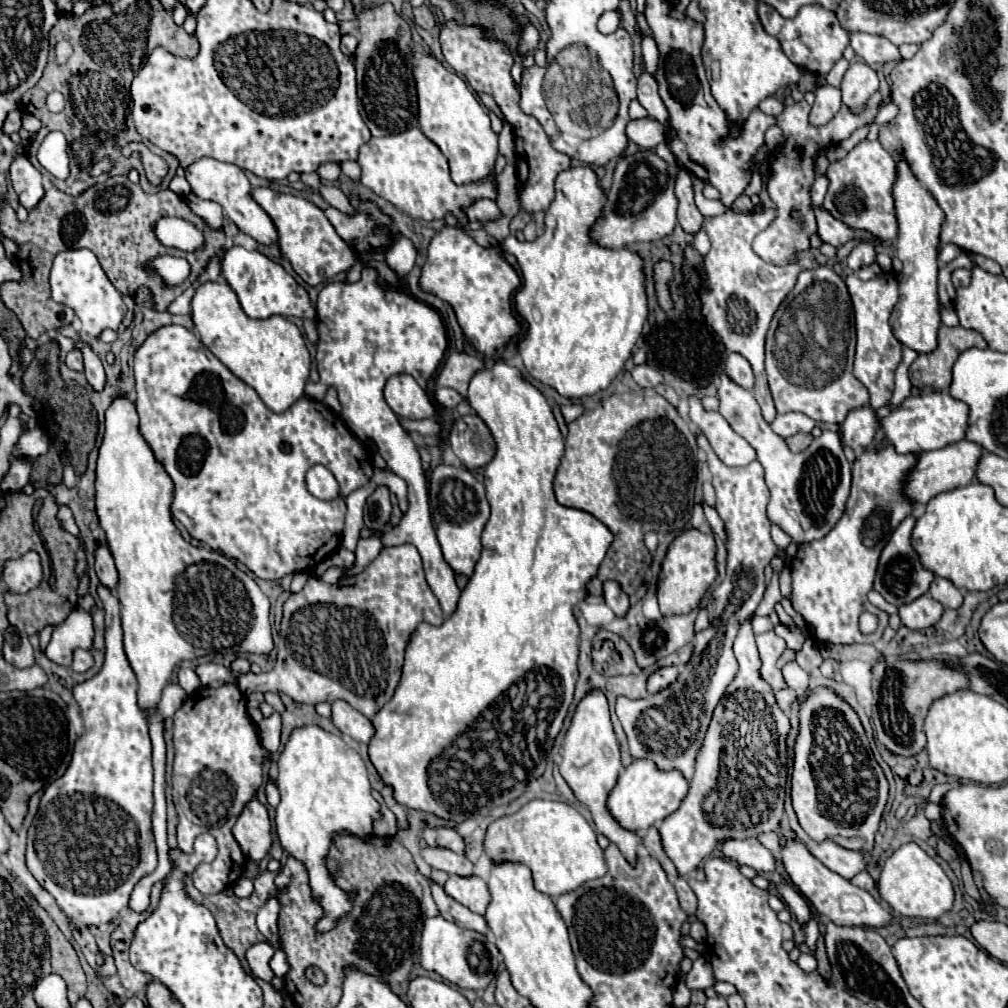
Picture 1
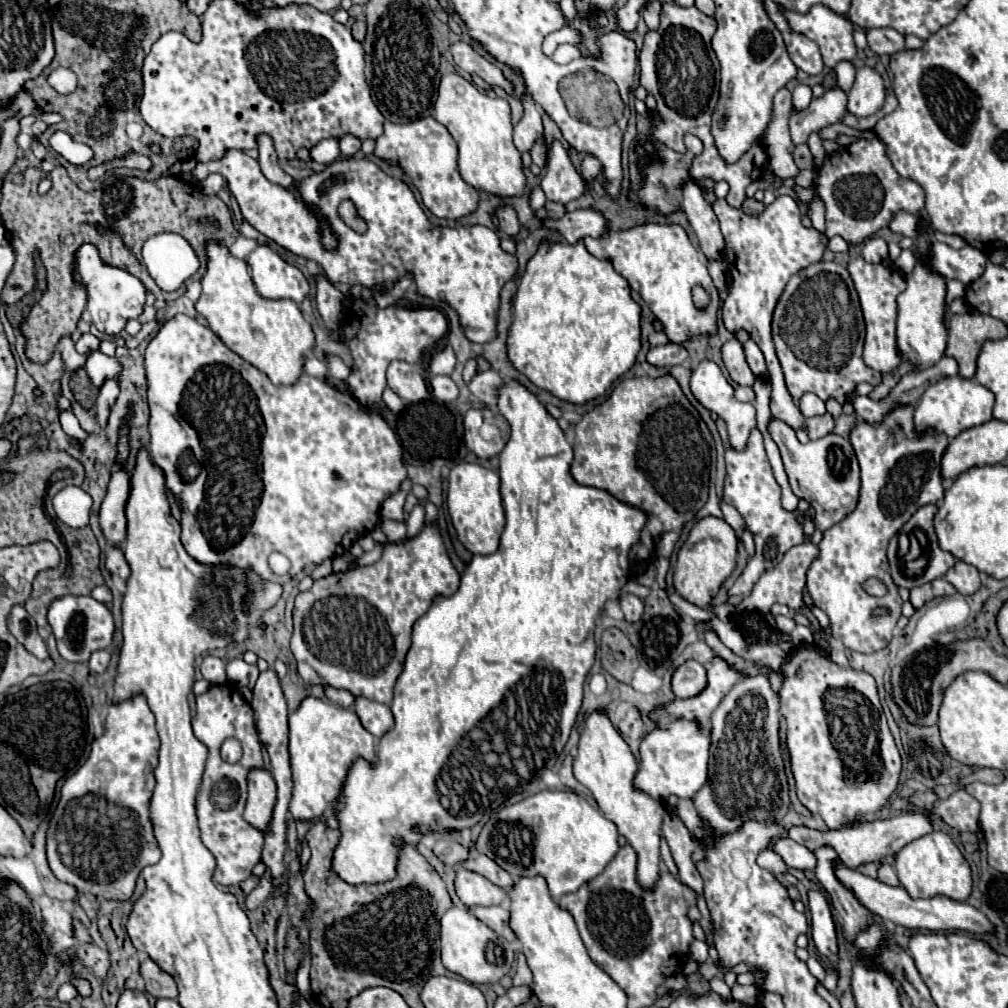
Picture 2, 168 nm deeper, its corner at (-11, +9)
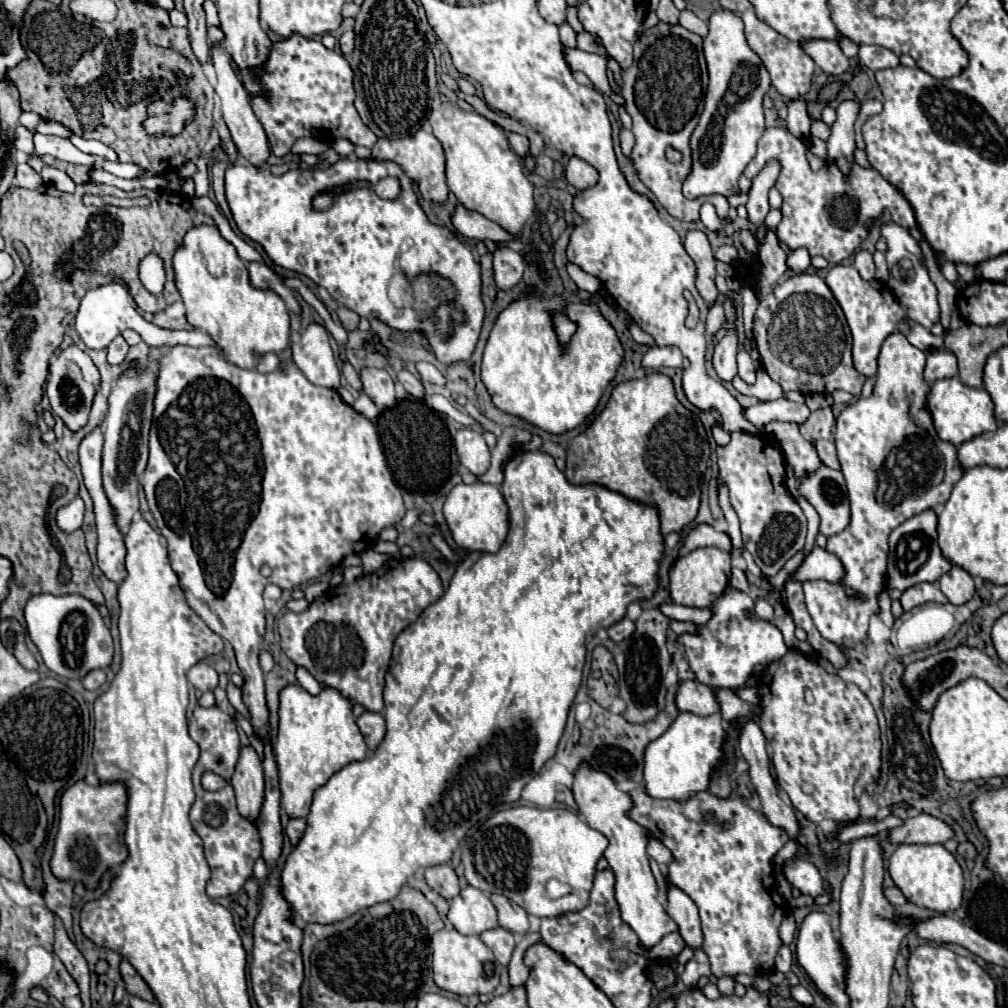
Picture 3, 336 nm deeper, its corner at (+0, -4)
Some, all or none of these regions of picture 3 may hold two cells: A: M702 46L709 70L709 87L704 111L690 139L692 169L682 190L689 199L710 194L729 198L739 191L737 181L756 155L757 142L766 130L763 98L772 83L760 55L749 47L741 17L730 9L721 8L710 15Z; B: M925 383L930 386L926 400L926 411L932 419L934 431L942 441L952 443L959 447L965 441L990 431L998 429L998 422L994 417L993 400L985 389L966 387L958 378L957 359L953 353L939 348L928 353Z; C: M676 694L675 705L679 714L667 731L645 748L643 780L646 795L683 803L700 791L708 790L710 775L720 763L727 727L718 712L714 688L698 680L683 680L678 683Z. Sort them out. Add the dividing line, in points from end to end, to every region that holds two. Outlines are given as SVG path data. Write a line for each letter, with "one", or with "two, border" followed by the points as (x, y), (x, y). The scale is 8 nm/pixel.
A: one
B: two, border (957, 376), (941, 378), (929, 385)
C: two, border (679, 712), (688, 711), (700, 716), (717, 712)

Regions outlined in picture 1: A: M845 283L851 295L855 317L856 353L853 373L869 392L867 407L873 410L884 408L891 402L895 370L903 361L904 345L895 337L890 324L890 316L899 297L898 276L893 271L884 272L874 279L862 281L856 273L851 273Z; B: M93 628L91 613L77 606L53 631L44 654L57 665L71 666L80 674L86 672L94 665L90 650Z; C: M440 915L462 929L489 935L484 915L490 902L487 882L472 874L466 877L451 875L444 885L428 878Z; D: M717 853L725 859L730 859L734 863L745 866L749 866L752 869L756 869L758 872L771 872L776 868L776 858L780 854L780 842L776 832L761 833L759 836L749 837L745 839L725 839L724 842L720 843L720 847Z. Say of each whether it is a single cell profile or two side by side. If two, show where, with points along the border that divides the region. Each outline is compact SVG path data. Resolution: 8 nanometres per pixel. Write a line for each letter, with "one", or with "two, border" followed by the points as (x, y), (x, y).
A: one
B: two, border (89, 650), (86, 648), (75, 649), (71, 654), (71, 665)
C: two, border (444, 885), (443, 889), (449, 895), (473, 912), (483, 916)
D: two, border (756, 837), (766, 847), (776, 857)

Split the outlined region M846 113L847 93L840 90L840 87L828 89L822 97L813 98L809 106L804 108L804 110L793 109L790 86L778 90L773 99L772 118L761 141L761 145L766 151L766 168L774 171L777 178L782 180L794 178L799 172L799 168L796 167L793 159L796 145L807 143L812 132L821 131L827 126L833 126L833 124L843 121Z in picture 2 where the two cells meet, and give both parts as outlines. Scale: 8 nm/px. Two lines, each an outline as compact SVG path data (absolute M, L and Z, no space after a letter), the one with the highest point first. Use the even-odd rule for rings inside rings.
M790 86L778 90L773 99L772 118L761 141L766 151L766 168L782 180L794 178L799 172L793 159L795 146L789 132L789 118L793 111Z
M834 87L820 98L813 98L804 110L794 110L789 118L793 146L807 143L810 134L843 121L847 113L847 93Z

